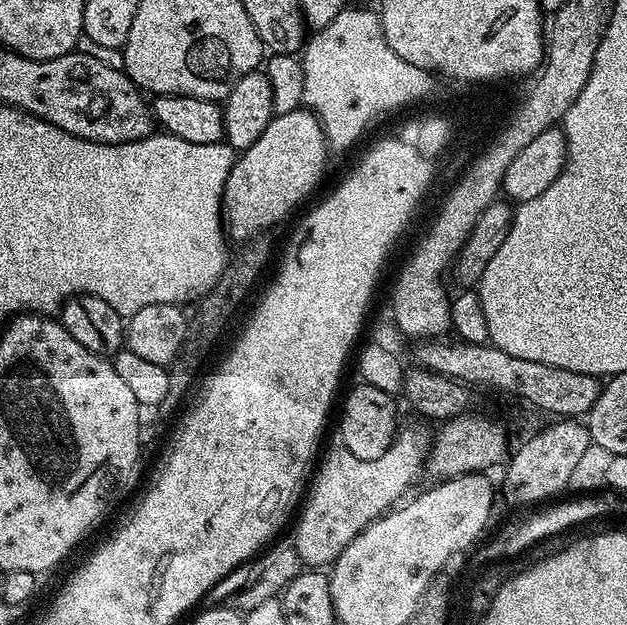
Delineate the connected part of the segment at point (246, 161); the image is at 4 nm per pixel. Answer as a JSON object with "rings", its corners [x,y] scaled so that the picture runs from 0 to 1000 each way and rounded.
{"rings":[[[480,170],[463,182],[435,184],[431,202],[405,234],[388,238],[370,264],[357,299],[354,352],[372,386],[389,387],[411,368],[432,366],[432,358],[453,352],[504,301],[517,282],[526,238],[517,222],[510,192]]]}

